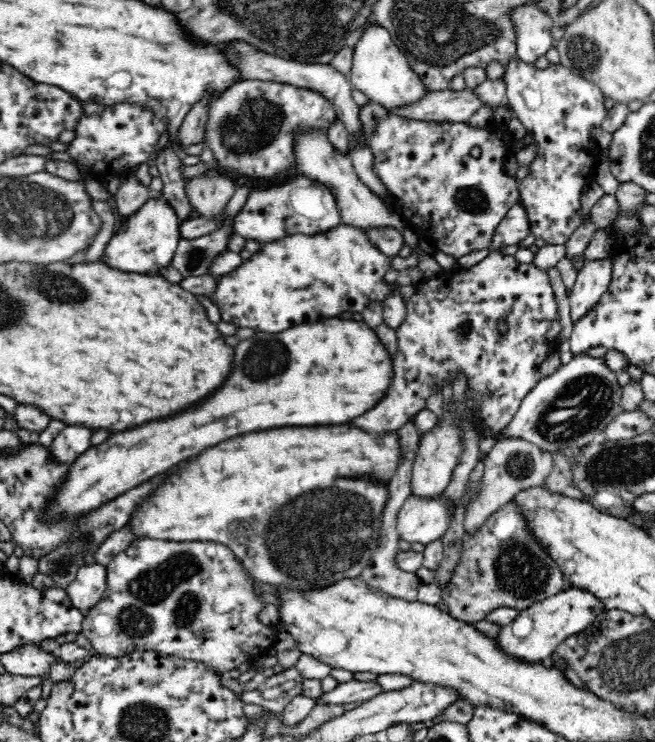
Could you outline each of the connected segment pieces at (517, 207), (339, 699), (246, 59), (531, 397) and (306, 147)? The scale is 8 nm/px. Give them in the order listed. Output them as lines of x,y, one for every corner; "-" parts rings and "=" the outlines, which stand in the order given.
519,199
514,206
510,207
506,218
494,230
494,236
491,238
491,251
499,251
501,248
518,244
530,235
531,229
526,207
=
350,680
350,682
339,683
338,686
318,697
317,704
336,704
344,705
357,702
362,704
383,693
383,687
377,682
359,682
358,680
=
241,40
229,41
225,46
225,57
230,64
237,66
243,80
278,81
281,83
294,84
294,86
309,88
326,95
340,121
344,121
344,129
348,131
348,138
361,135
361,122
359,121
359,108
352,98
353,85
345,74
338,72
331,64
308,64
294,60
284,60
280,56
268,54
264,50
254,48
252,44
=
587,354
572,357
567,364
561,364
556,372
542,377
526,395
512,422
500,432
502,439
524,437
550,452
562,450
571,452
577,447
586,446
594,441
599,442
604,439
604,430
612,422
612,418
624,412
620,406
622,388
614,371
604,363
604,357
596,358
=
324,129
300,131
293,138
295,148
296,171
306,175
313,181
324,184
337,199
343,225
368,230
368,228
396,228
402,232
405,228
398,213
390,214
388,205
371,192
371,189
358,178
352,165
352,157
348,153
338,151

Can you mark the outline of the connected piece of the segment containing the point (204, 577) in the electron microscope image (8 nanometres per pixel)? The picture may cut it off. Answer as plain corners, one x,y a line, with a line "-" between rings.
138,537
106,566
106,584
102,600
84,614
81,633
98,654
126,656
134,651
154,651
200,661
218,674
238,667
272,650
278,628
264,625
258,614
265,602
256,588
258,582
236,560
229,546
214,541
174,541

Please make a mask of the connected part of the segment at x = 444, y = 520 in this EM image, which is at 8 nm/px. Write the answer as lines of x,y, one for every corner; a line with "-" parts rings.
411,494
397,514
397,531
402,540
425,546
442,538
455,514
456,505
441,495
424,498

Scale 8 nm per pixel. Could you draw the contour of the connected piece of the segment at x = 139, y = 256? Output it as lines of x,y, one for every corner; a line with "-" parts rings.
155,194
133,216
120,221
122,227
110,239
102,260
115,270
160,275
164,268
172,266
172,260
181,239
180,220
174,208
161,194

